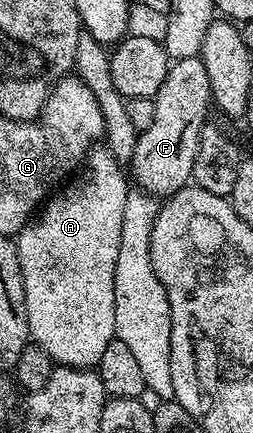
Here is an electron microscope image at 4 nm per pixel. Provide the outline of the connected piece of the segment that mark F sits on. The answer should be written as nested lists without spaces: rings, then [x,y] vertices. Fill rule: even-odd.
[[[201,56],[171,60],[168,75],[164,83],[160,83],[158,94],[153,97],[156,103],[156,115],[148,131],[138,134],[136,147],[128,162],[129,176],[141,192],[149,193],[158,199],[165,199],[191,184],[192,163],[196,163],[196,147],[200,147],[200,131],[208,123],[209,117],[206,116],[209,115],[210,109],[212,110],[213,95],[208,79],[208,67],[204,67]]]

